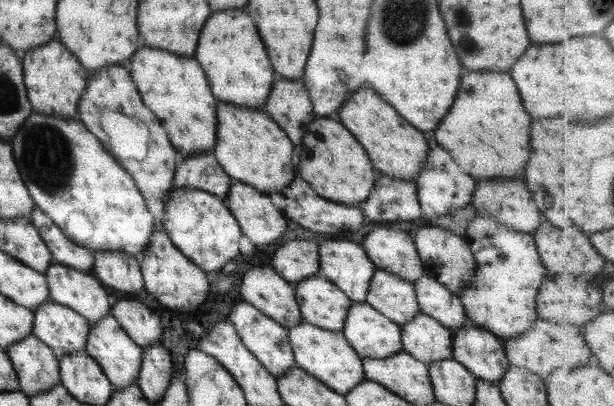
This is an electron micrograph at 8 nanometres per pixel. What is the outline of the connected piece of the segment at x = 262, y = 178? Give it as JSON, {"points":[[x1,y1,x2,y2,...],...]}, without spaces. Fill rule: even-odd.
{"points":[[219,102,216,108,217,138,212,154,219,167,233,181,237,180,261,194,281,192,295,176,291,164,292,143,262,108,244,108]]}

